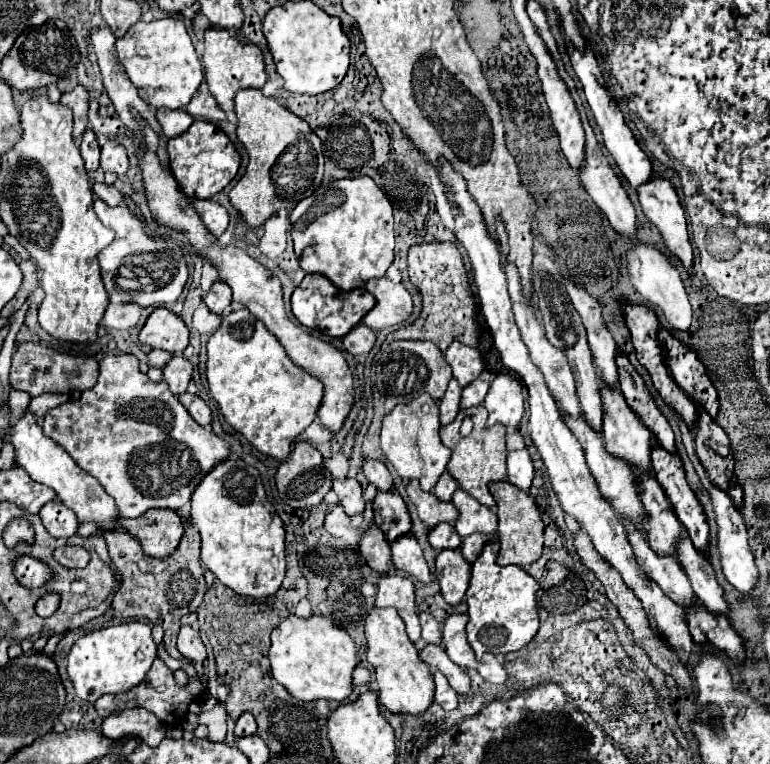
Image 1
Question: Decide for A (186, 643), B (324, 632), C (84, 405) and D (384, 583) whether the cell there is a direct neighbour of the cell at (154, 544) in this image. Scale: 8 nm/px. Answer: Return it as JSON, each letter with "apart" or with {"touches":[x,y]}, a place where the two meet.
{"A":"apart","B":"apart","C":{"touches":[148,511]},"D":"apart"}

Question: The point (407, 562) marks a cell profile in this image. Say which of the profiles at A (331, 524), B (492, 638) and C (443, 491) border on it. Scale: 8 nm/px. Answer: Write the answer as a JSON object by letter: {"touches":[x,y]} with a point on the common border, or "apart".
{"A":"apart","B":"apart","C":"apart"}

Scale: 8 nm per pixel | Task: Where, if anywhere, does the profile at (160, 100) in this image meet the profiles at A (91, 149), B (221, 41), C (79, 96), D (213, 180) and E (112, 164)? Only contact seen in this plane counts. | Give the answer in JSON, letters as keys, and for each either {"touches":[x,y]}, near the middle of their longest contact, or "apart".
{"A":"apart","B":{"touches":[203,69]},"C":"apart","D":{"touches":[171,109]},"E":"apart"}

